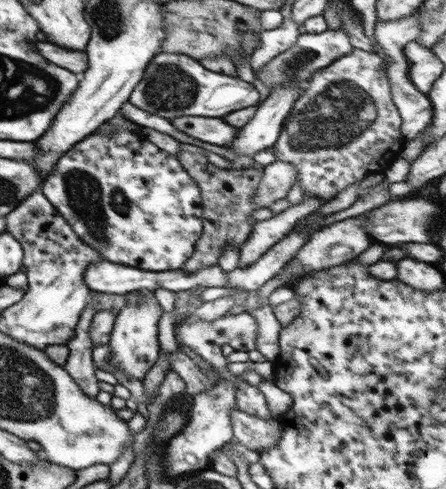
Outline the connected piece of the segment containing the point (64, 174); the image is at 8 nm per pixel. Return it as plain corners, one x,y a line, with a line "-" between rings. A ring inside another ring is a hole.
106,122
94,133
84,140
77,142
70,151
66,152
57,162
52,174
46,176
42,182
42,194
53,204
53,207
66,219
72,230
88,246
91,246
101,257
114,264
126,265
132,268
149,270
150,272
173,271
183,268
186,261
194,254
196,241
203,231
202,199
201,192
196,181
188,174
176,157
160,150
150,140
146,139
139,131
127,131
126,129
113,129

